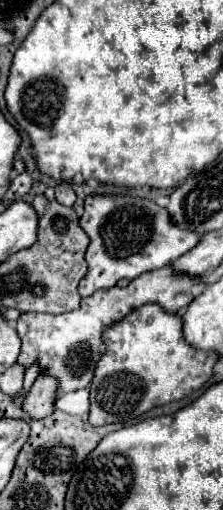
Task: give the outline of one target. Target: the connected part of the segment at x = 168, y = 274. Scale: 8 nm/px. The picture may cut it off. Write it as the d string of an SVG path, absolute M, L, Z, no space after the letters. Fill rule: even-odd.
M162 267L150 273L142 273L138 279L130 281L130 285L124 289L120 287L100 289L94 295L84 297L80 301L80 307L70 313L62 313L62 315L22 313L16 323L16 331L22 339L22 351L20 351L18 363L30 367L34 361L40 361L42 373L54 375L60 381L58 397L70 391L78 391L90 385L94 377L94 367L104 353L100 335L106 325L122 321L124 315L128 315L132 309L144 303L158 303L166 311L182 313L182 309L186 309L194 299L192 287L200 283L202 281L198 277L188 277L186 273L178 273L172 267Z

